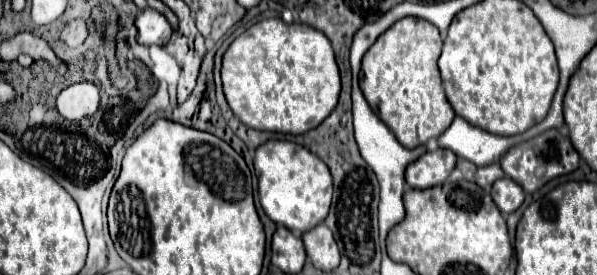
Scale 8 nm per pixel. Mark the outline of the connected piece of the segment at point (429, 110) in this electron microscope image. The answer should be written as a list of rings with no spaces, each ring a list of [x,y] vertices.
[[[402,18],[372,44],[362,60],[360,88],[364,98],[406,148],[424,146],[430,138],[438,138],[454,120],[440,80],[440,50],[442,38],[434,24],[422,18]]]

